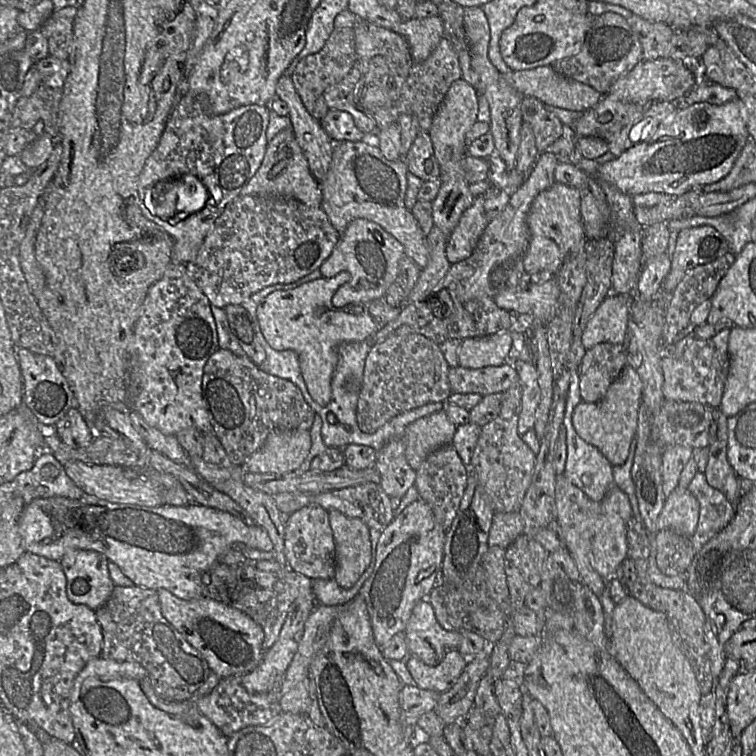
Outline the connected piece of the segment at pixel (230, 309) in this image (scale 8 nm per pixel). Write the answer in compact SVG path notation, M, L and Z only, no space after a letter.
M249 299L245 304L224 307L223 326L231 339L244 350L246 357L259 366L265 360L265 340L256 314L256 304Z

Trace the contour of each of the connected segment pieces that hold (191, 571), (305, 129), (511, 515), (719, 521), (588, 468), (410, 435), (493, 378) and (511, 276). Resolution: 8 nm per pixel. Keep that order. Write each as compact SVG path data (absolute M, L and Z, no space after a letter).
M93 495L79 499L35 499L18 519L25 551L60 561L69 550L92 550L115 563L135 586L165 588L178 598L192 600L203 595L203 575L227 550L243 543L272 551L267 532L250 520L200 505L146 507L112 503Z
M289 75L278 80L275 97L285 101L289 107L289 128L295 133L312 175L324 181L336 143L325 131L321 120L309 113Z
M518 510L495 513L489 531L488 545L507 548L522 535L524 523Z
M698 472L687 490L699 502L699 520L695 533L689 537L698 553L712 538L724 530L735 516L736 502L729 501L718 489L708 484L705 474Z
M578 372L574 373L566 395L565 410L563 414L562 426L566 431L567 458L565 460L562 474L575 486L580 488L590 499L602 503L608 491L614 485L613 467L614 465L600 452L600 450L585 442L575 431L572 425L572 414L575 407L582 402L579 390Z
M445 410L424 416L408 426L403 440L408 464L417 471L430 453L451 444L457 425Z
M511 363L475 369L457 365L450 368L448 379L454 392L478 393L482 396L504 393L519 383L517 370Z
M540 153L524 182L511 193L503 211L488 221L472 255L451 264L445 277L425 302L405 303L394 321L371 336L371 343L374 345L383 342L390 335L416 334L440 345L449 339L481 337L515 329L516 318L500 308L495 297L504 288L525 288L530 284L531 275L523 267L530 242L527 217L536 196L554 183L554 171L558 163L552 153Z

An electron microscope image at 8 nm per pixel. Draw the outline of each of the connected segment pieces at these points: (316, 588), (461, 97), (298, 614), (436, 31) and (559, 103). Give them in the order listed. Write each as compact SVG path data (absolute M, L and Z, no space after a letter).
M374 557L370 565L366 568L357 582L346 589L338 585L334 578L331 579L313 579L313 592L317 603L322 605L342 605L349 602L357 596L359 590L369 578L374 569Z
M463 79L456 80L449 88L428 131L431 138L434 155L441 167L442 186L432 201L432 217L434 225L448 235L457 226L464 211L471 206L475 196L469 190L462 166L467 156L466 134L478 121L479 92Z
M295 601L291 605L275 644L264 651L261 662L254 670L241 675L241 684L247 691L266 693L279 684L297 651L313 608L312 601Z
M440 15L403 20L392 30L406 39L414 63L426 60L444 37L444 25Z
M551 66L503 75L522 95L536 97L545 105L566 110L583 112L603 98L603 94L591 86L561 75Z

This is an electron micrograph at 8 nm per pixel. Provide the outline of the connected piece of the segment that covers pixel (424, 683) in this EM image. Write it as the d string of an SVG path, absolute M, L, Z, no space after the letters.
M453 650L448 652L443 660L434 666L425 664L412 654L409 654L404 662L417 687L443 693L456 683L468 660L468 657L457 650Z

